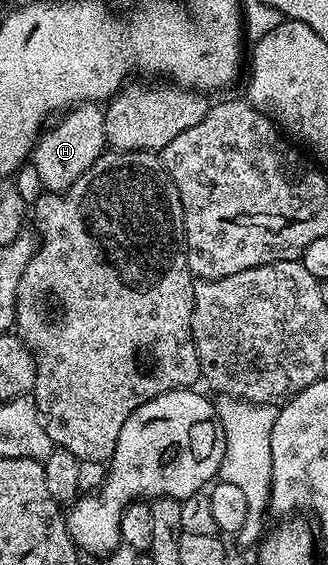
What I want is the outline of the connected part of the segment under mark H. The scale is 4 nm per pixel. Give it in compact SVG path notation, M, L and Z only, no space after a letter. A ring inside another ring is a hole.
M100 104L75 105L57 120L40 134L31 154L31 163L39 174L41 188L47 193L62 193L70 189L107 149L105 111ZM61 119L62 121L57 121Z

